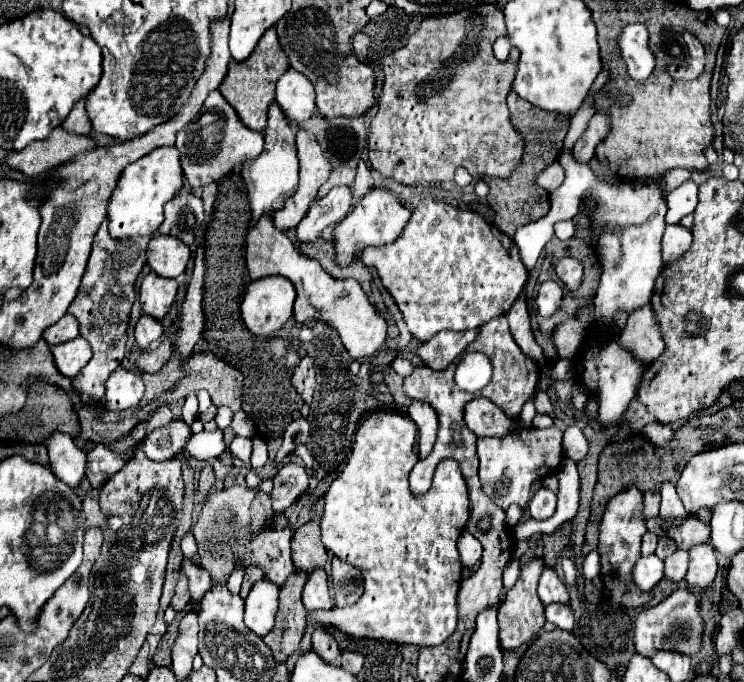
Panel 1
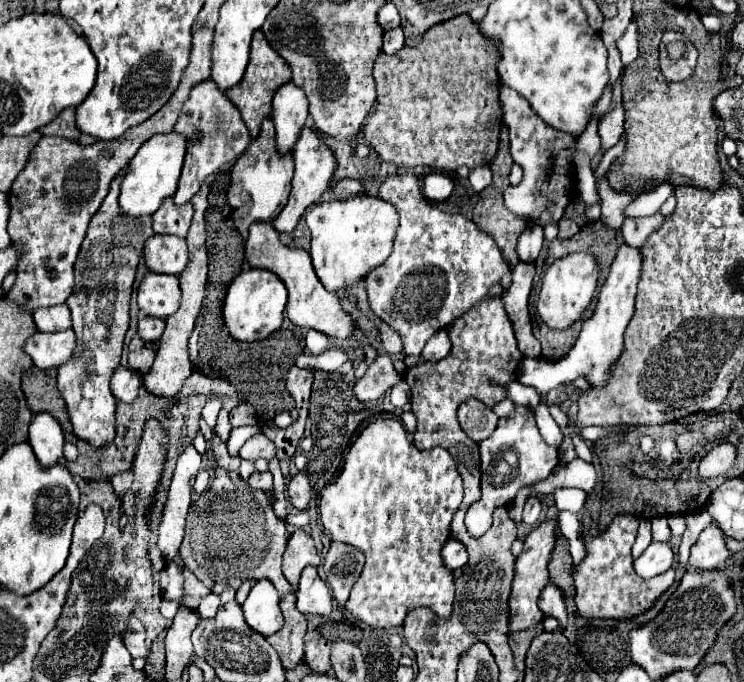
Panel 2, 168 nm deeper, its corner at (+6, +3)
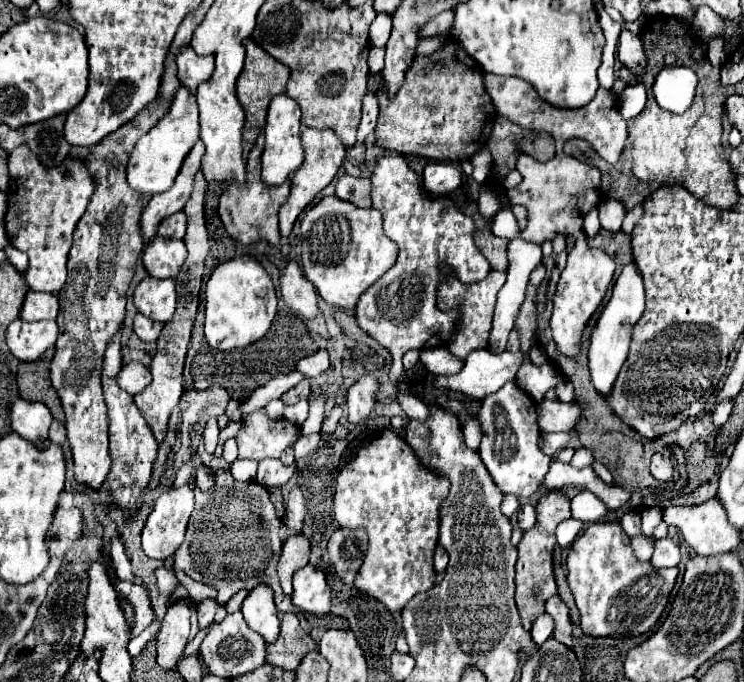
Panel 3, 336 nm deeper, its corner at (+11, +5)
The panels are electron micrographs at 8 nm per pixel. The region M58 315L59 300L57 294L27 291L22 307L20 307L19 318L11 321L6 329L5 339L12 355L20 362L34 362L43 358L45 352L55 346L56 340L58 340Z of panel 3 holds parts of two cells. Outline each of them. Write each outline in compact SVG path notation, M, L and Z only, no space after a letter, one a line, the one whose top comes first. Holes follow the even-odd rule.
M27 291L20 307L19 318L24 321L57 320L59 300L57 294Z
M14 319L6 329L6 343L10 352L20 362L34 362L58 340L57 320L24 321Z

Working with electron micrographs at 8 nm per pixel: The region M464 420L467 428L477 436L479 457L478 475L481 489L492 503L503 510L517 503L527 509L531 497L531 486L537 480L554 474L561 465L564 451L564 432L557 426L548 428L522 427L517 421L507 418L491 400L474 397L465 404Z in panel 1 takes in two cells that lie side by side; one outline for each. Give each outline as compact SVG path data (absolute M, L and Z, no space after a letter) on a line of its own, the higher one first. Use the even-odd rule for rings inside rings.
M474 397L465 404L464 420L467 428L478 438L506 436L518 422L507 418L491 400Z
M517 426L506 436L478 438L479 457L478 475L481 489L492 503L503 510L517 503L527 509L531 497L531 486L537 480L554 474L561 465L564 451L562 448L564 432L557 426L534 428Z

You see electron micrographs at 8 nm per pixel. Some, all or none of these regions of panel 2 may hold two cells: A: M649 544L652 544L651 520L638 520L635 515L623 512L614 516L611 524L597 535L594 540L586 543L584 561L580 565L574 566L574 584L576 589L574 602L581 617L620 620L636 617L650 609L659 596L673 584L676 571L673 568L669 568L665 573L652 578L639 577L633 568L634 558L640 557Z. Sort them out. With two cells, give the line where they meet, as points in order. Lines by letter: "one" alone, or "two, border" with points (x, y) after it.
A: two, border (640, 520), (635, 540), (631, 547), (633, 558)

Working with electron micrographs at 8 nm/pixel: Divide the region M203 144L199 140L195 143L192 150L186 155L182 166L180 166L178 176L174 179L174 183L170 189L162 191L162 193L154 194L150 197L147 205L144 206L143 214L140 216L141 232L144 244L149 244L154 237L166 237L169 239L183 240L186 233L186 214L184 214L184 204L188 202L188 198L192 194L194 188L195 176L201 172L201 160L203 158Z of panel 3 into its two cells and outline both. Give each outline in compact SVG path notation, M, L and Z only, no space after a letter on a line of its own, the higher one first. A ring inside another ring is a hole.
M199 140L186 155L172 187L152 195L144 206L143 214L140 216L144 244L149 244L157 236L159 224L164 222L164 218L174 215L177 211L183 211L184 204L192 194L195 176L201 172L203 152L203 144Z
M184 210L177 211L174 215L164 218L164 222L159 224L157 236L183 240L186 233L186 219Z

